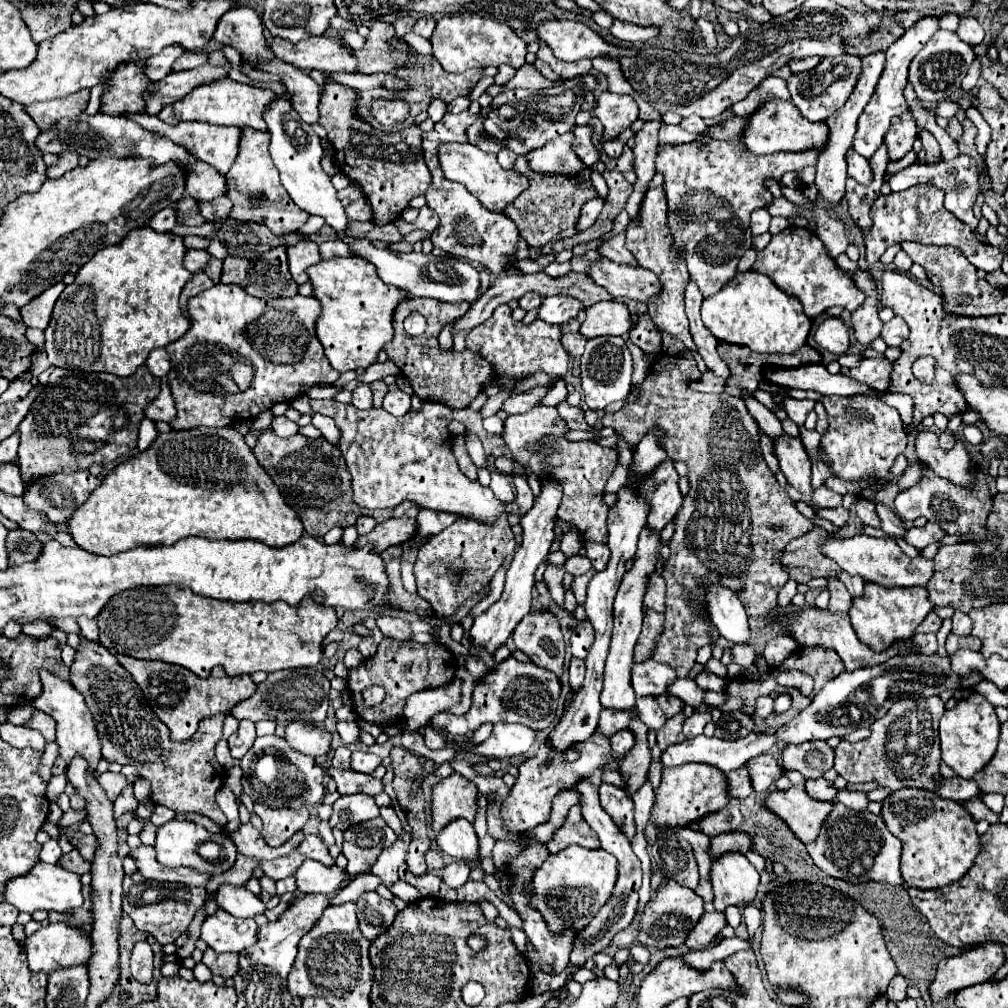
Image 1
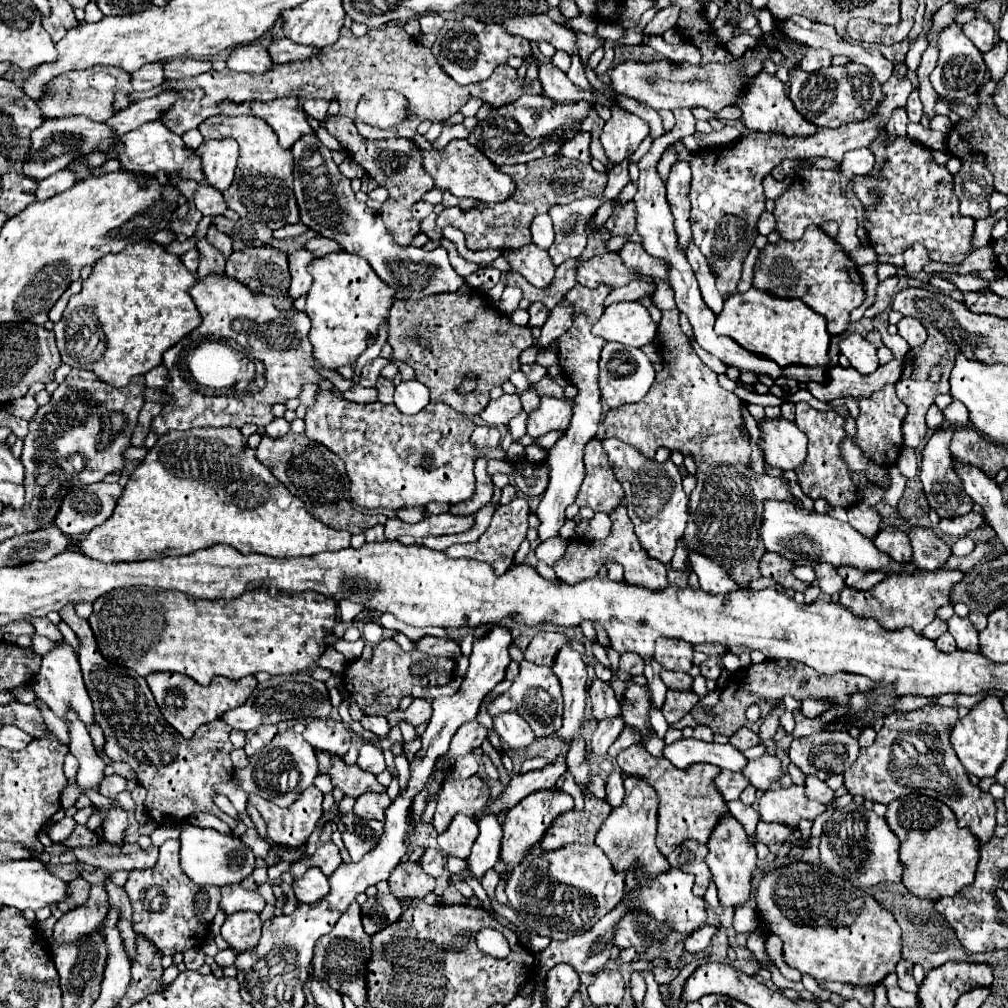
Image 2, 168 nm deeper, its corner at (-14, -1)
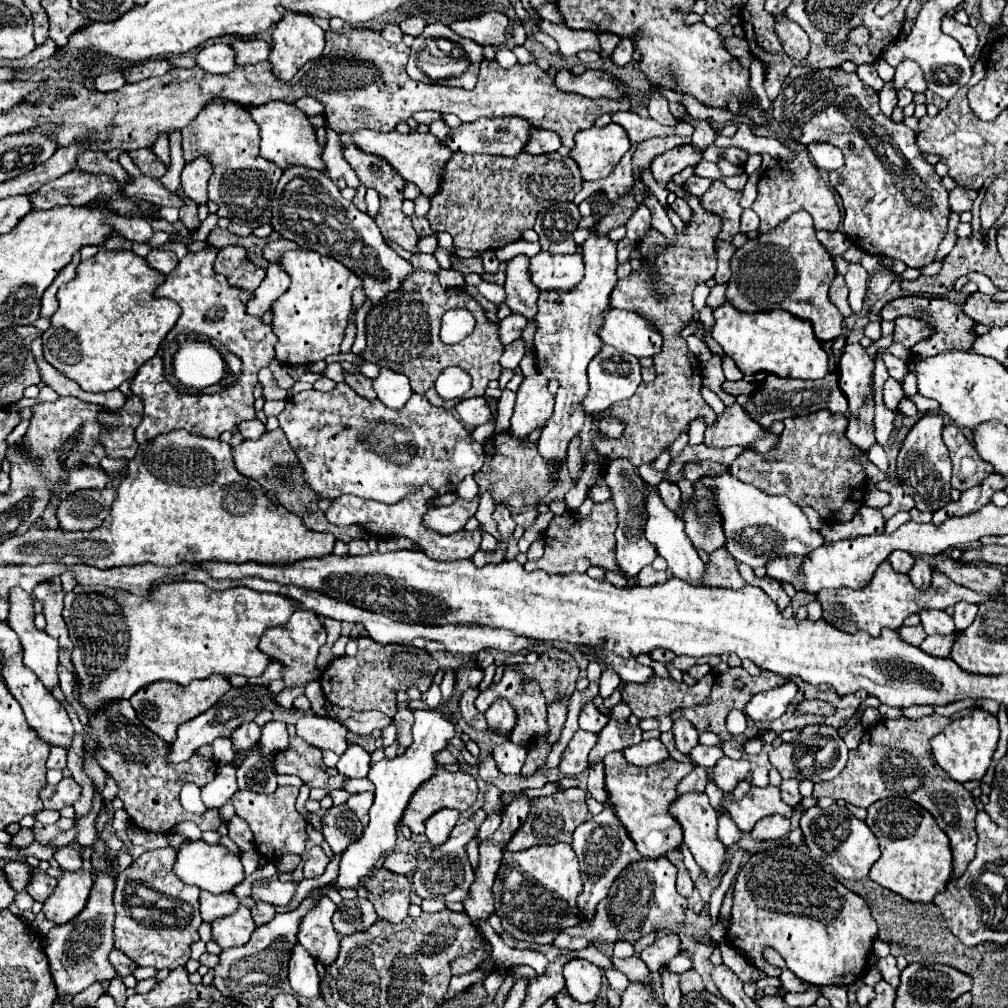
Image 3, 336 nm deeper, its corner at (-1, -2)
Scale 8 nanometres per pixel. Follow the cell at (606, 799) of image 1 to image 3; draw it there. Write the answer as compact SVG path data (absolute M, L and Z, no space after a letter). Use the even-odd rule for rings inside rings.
M597 761L595 765L589 767L589 777L587 777L587 791L589 795L599 801L607 803L607 791L605 791L605 773L603 773L603 761Z

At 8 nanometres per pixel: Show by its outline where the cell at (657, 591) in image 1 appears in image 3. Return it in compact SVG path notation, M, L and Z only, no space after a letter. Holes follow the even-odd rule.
M613 501L595 503L591 513L587 517L581 517L579 513L565 511L563 515L555 515L549 527L543 533L545 541L545 553L539 561L527 561L525 569L543 569L547 573L585 573L591 566L603 567L607 571L617 571L615 561L615 529L617 529L617 511Z

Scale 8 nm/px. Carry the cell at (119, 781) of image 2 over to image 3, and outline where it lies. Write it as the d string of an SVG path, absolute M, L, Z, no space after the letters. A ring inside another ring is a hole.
M63 777L57 785L45 785L41 791L41 801L45 809L63 809L65 805L73 805L81 797L81 787L73 781L73 777Z

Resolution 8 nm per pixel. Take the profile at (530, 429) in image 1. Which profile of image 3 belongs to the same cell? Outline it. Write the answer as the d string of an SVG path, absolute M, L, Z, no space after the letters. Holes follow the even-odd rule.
M535 373L523 377L523 383L517 389L517 405L511 417L511 435L517 439L527 437L533 429L543 427L553 413L555 397L547 389L549 379Z

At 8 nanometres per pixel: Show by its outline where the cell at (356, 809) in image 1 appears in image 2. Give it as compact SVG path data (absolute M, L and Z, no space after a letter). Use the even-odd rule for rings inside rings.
M362 794L356 798L354 804L354 814L358 814L360 818L374 818L374 820L384 820L384 812L390 806L390 798L388 794Z

